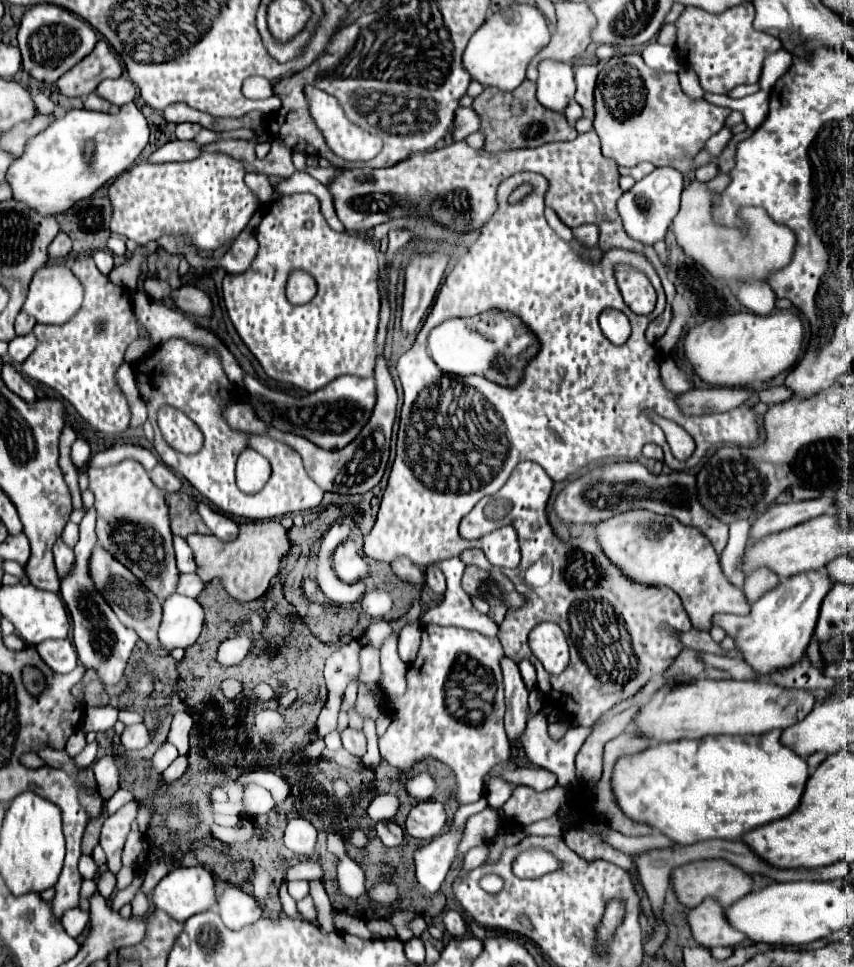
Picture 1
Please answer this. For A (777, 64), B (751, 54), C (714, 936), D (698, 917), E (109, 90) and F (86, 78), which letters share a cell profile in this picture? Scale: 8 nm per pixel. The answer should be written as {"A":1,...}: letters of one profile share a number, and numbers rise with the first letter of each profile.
{"A":1,"B":2,"C":3,"D":3,"E":4,"F":5}

